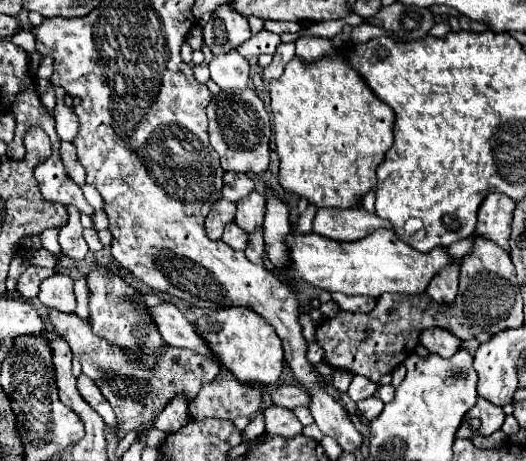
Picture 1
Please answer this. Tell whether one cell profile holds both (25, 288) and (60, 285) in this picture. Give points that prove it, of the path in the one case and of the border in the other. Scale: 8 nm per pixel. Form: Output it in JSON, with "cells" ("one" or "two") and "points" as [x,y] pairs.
{"cells":"two","points":[[36,300],[41,282],[50,278],[58,271]]}

